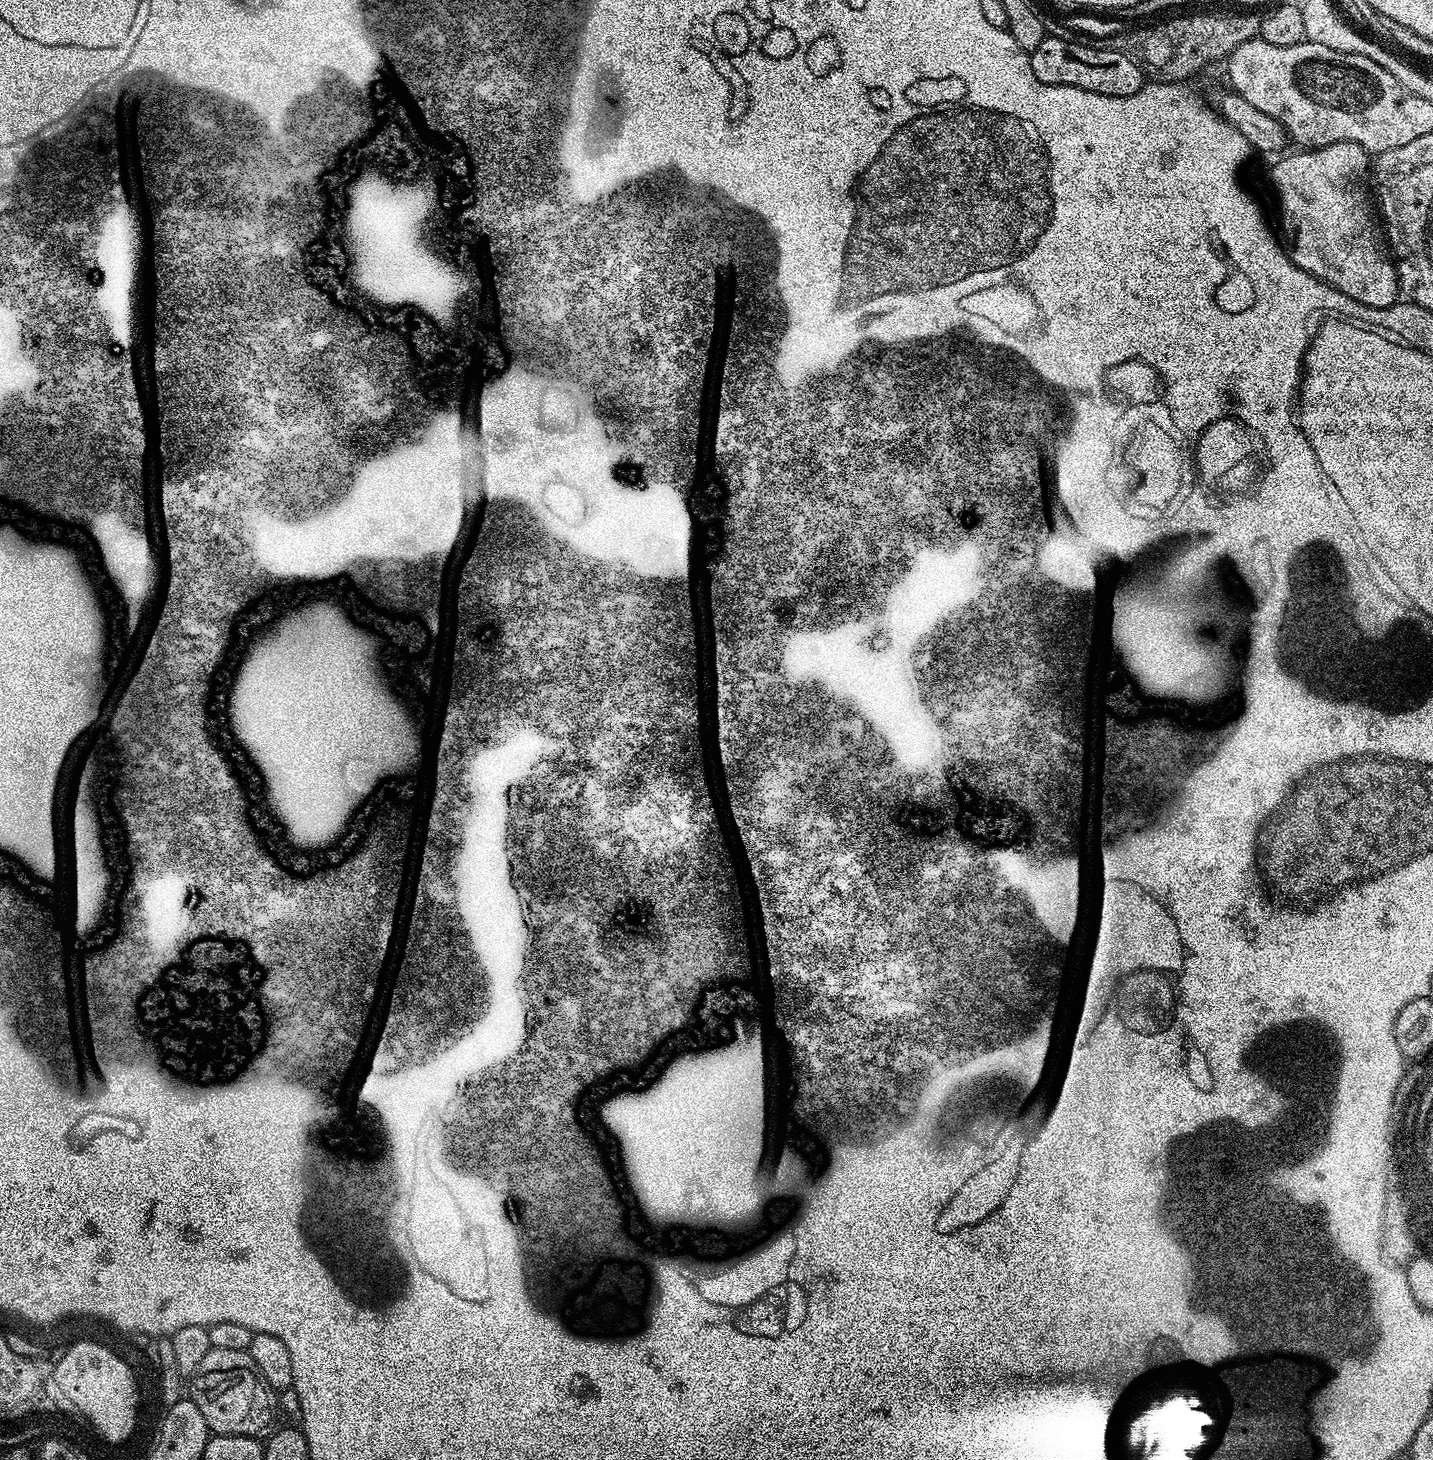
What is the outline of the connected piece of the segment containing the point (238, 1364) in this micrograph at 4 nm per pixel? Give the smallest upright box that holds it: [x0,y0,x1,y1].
[190,1348,274,1438]

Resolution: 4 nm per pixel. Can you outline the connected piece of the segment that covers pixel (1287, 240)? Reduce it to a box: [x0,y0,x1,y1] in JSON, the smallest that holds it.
[1272,142,1402,309]

